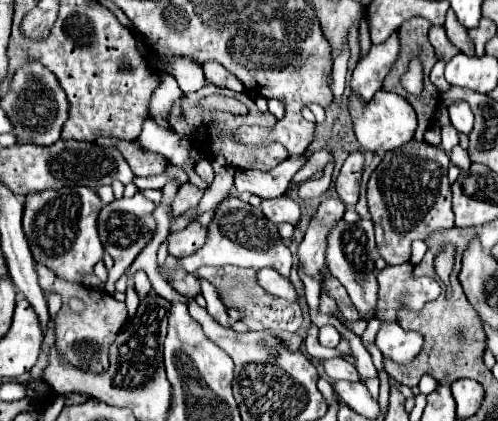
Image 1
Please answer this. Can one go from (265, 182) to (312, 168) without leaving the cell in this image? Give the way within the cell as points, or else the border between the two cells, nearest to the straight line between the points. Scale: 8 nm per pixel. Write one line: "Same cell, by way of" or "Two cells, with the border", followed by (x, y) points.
Two cells, with the border (291, 185), (290, 182), (293, 175), (304, 167), (304, 164), (308, 161), (308, 156), (312, 153)

